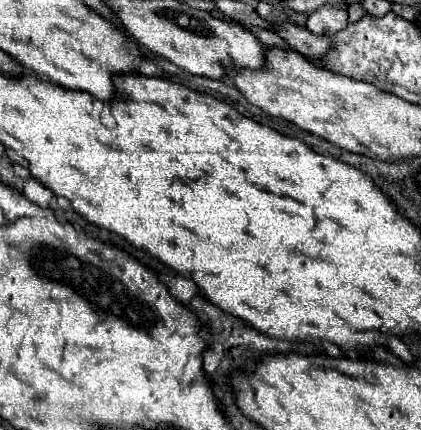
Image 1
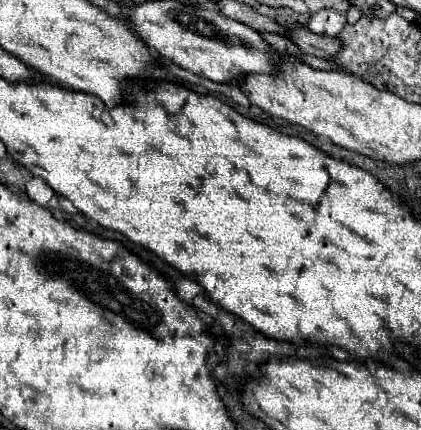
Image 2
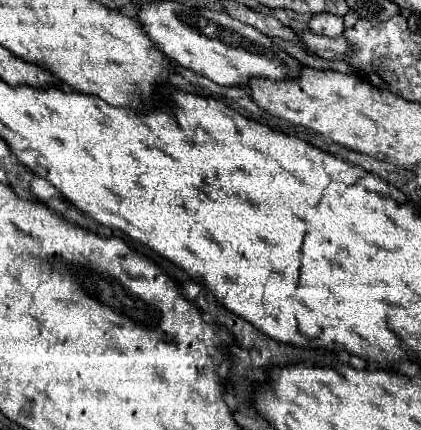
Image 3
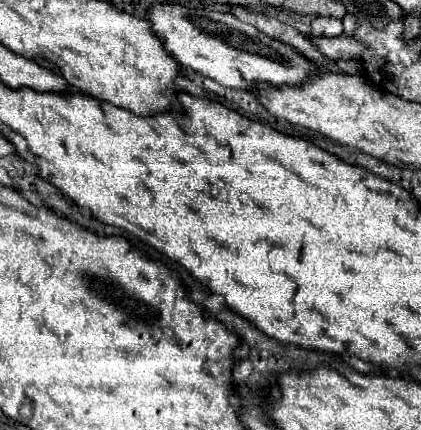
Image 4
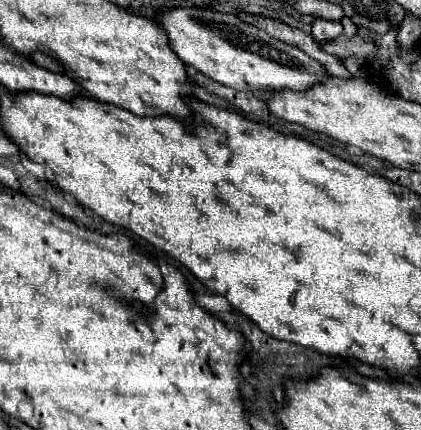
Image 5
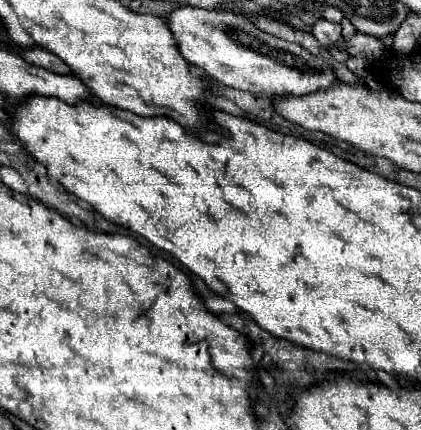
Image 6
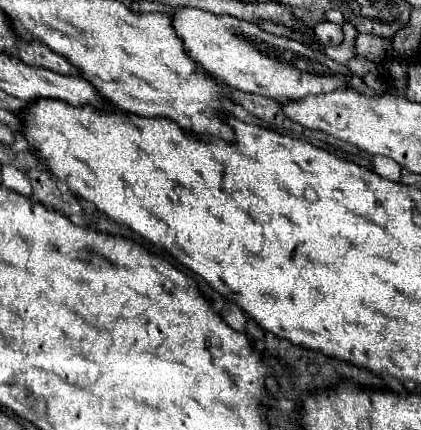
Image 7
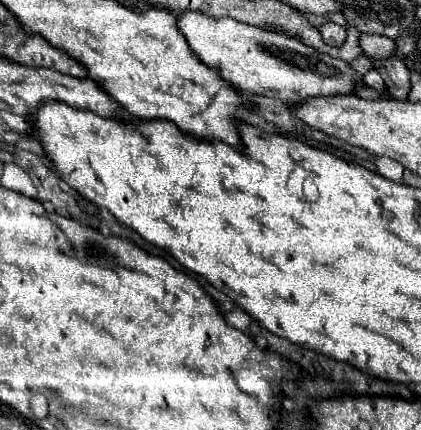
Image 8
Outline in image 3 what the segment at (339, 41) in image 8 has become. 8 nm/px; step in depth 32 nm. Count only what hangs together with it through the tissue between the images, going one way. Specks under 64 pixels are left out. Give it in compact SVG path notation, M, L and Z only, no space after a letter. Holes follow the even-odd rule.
M330 12L314 14L310 20L310 30L324 36L340 36L344 32L344 18Z

